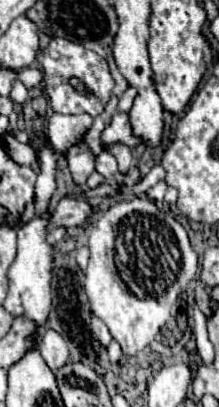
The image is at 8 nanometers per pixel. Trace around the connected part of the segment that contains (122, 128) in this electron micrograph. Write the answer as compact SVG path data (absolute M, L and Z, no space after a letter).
M128 88L120 102L118 102L118 108L116 108L116 114L112 118L112 124L102 132L102 146L110 146L114 142L122 142L130 148L136 148L140 144L140 140L132 134L132 128L130 128L130 118L128 118L128 112L130 112L130 104L134 102L134 88Z

